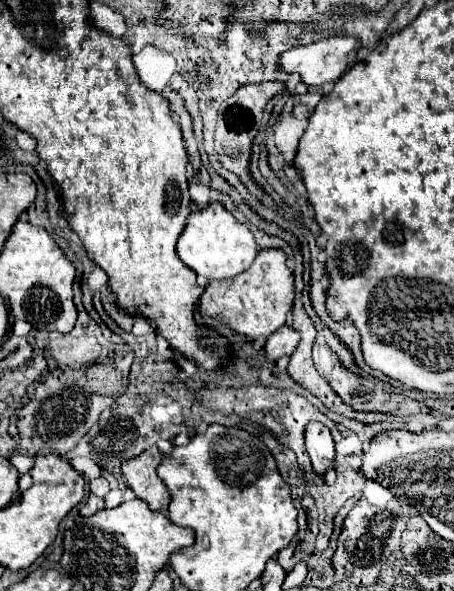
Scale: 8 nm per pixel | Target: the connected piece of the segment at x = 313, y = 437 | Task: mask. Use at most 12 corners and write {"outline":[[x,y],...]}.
{"outline":[[309,423],[305,445],[313,471],[323,477],[325,461],[335,459],[335,443],[329,429]]}

